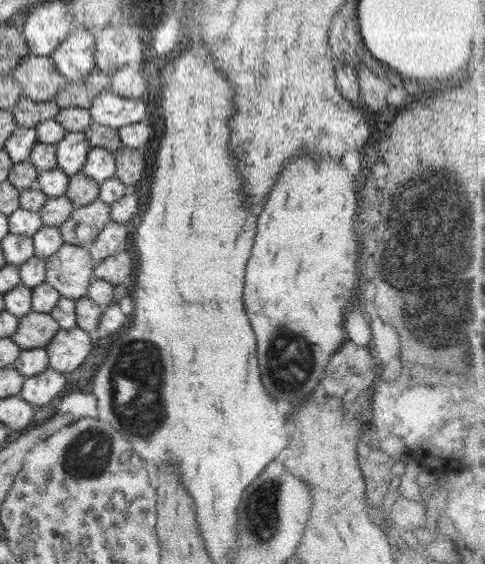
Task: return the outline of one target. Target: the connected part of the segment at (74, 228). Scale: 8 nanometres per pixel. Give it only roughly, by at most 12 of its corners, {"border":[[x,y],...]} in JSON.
{"border":[[97,198],[60,226],[65,243],[87,248],[111,221]]}

